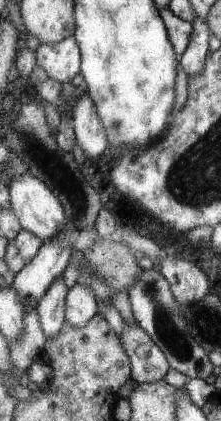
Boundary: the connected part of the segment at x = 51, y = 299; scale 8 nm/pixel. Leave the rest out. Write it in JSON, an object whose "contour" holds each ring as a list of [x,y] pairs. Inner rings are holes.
{"contour":[[[62,275],[49,285],[47,292],[39,299],[38,315],[46,338],[54,337],[65,322],[64,308],[67,293],[68,289]]]}

